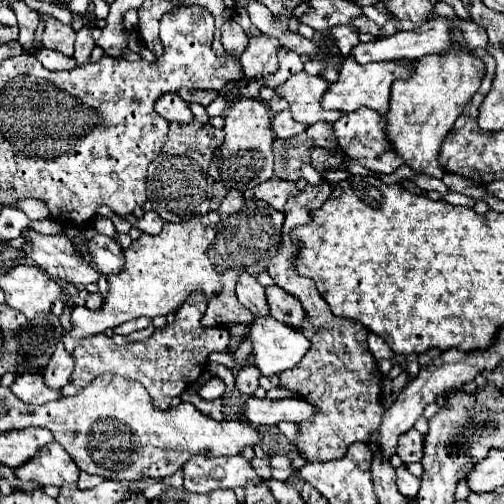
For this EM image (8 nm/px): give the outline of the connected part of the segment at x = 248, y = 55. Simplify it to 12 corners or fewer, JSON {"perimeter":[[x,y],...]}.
{"perimeter":[[250,36],[240,58],[244,78],[278,70],[278,46],[272,36]]}

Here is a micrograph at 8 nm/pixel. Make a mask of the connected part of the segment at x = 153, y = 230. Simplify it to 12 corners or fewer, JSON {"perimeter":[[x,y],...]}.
{"perimeter":[[152,210],[138,224],[146,234],[160,234],[164,220]]}

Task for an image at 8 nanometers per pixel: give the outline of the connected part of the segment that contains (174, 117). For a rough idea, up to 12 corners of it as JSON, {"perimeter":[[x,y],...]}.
{"perimeter":[[164,94],[156,112],[170,122],[194,120],[178,94]]}

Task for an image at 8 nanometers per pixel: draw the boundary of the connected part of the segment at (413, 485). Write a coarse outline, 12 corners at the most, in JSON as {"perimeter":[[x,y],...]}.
{"perimeter":[[406,464],[396,468],[398,490],[416,496],[420,478],[412,476]]}

